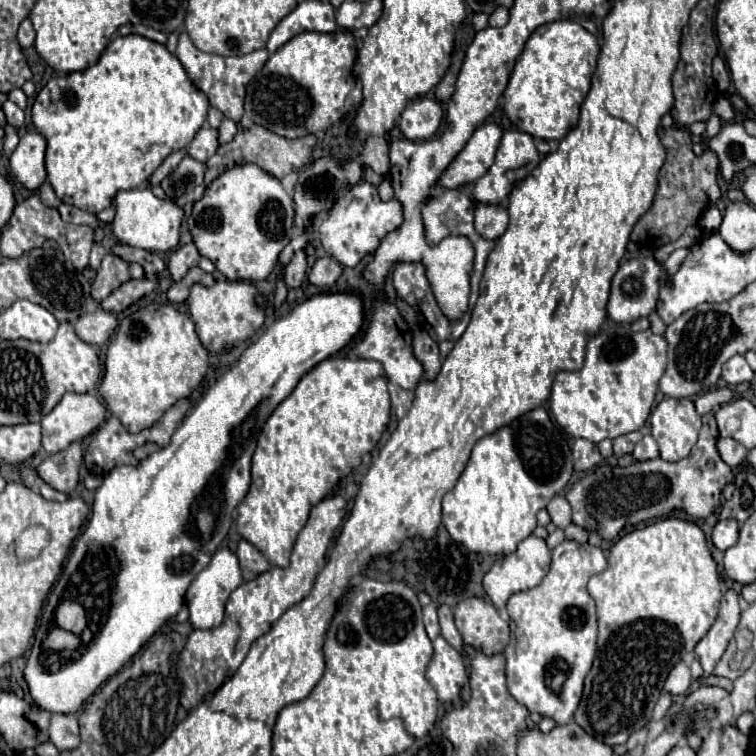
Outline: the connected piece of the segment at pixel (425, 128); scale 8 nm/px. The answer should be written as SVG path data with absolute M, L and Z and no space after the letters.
M419 97L411 101L399 119L399 129L407 139L421 141L431 139L439 129L443 119L443 109L435 99Z

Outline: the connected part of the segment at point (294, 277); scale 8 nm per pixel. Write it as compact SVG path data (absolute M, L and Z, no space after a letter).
M305 249L297 251L291 259L291 263L285 267L285 283L287 287L299 287L307 273L307 253Z

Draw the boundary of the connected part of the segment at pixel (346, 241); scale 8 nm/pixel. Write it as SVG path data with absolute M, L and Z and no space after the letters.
M367 181L353 185L333 207L333 213L321 225L321 243L323 249L335 257L341 265L347 265L347 245L359 253L359 257L371 255L377 249L377 241L381 241L387 233L395 231L403 223L403 205L397 199L381 201L377 187Z

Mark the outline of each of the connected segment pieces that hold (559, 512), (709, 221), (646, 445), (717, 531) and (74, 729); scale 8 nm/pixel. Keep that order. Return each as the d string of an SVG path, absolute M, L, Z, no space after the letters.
M555 495L555 497L549 501L547 511L549 511L549 515L551 515L551 521L553 521L557 527L565 529L565 527L571 523L571 505L565 501L565 497Z
M717 207L713 209L707 209L705 211L705 217L701 217L701 229L703 231L717 231L721 225L721 213Z
M645 435L637 445L635 445L635 451L633 451L633 457L637 461L647 461L647 459L655 459L659 457L659 449L657 449L657 443L651 435Z
M723 519L715 525L711 541L719 551L725 551L729 547L733 547L739 539L739 523L735 519Z
M53 713L49 725L49 737L57 749L75 749L79 745L79 727L73 713Z

